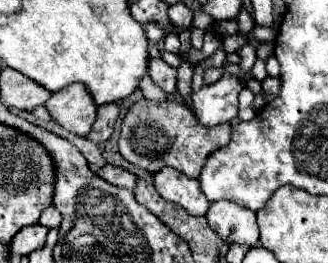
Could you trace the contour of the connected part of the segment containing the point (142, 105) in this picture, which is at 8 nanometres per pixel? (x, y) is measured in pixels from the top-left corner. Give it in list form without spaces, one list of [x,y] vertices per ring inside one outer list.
[[[143,98],[137,104],[133,104],[133,108],[123,118],[119,152],[127,162],[141,166],[147,172],[159,172],[161,168],[171,166],[189,178],[197,178],[205,158],[213,150],[227,146],[229,136],[231,136],[231,124],[203,128],[199,126],[199,122],[195,122],[195,116],[185,104],[175,100],[157,102]]]

